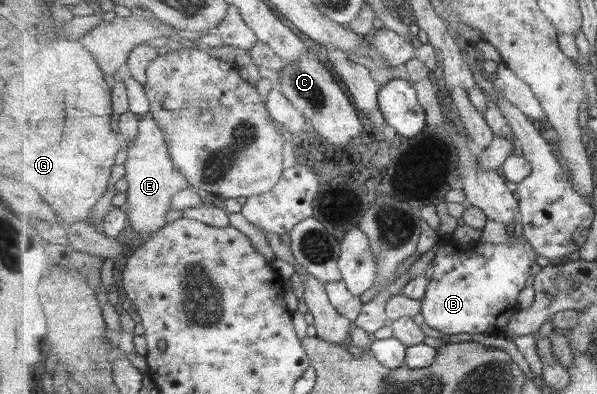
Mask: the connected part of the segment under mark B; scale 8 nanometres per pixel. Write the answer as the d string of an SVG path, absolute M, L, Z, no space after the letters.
M510 235L511 242L493 244L478 240L473 243L461 243L455 238L441 238L432 260L433 274L426 297L422 300L422 315L426 324L441 334L459 335L459 333L490 333L505 336L507 325L519 308L519 293L525 289L527 279L531 277L531 267L535 265L537 252L525 235Z

